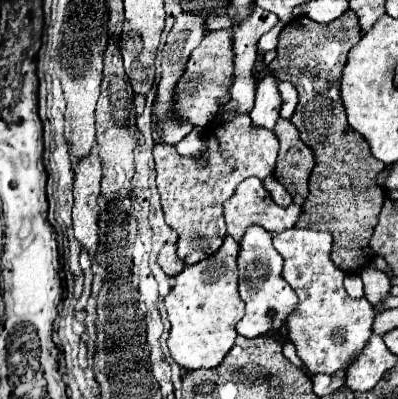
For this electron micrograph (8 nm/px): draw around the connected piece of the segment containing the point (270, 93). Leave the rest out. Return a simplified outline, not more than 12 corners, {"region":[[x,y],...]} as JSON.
{"region":[[258,54],[262,74],[250,118],[256,126],[274,128],[280,118],[280,80]]}

